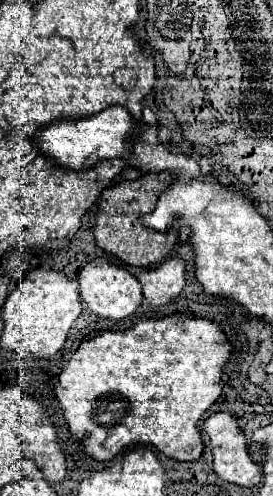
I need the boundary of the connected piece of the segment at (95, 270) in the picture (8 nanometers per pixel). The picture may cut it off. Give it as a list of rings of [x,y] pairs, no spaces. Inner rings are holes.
[[[92,261],[78,273],[78,285],[80,285],[80,299],[92,309],[96,315],[106,319],[124,319],[132,315],[140,301],[142,301],[142,287],[140,281],[136,281],[134,275],[130,275],[124,269],[118,269],[104,261]]]

